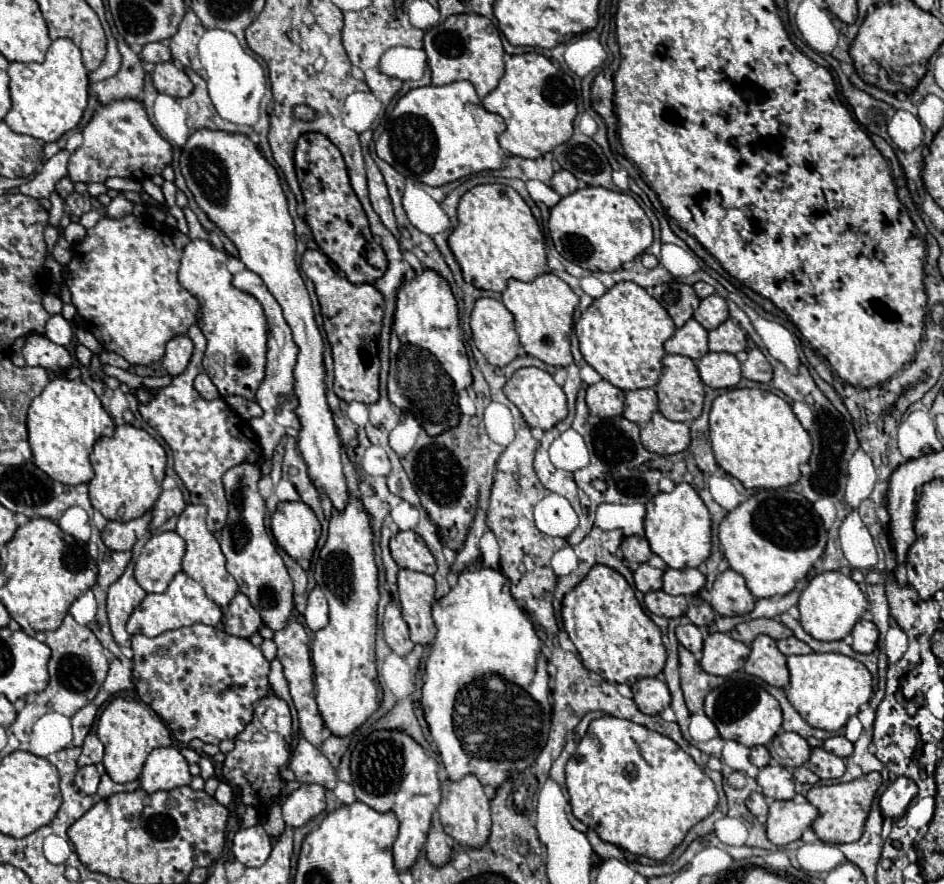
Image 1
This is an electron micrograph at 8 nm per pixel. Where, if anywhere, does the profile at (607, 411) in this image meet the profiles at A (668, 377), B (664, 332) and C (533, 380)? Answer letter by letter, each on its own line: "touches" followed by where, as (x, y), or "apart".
A: apart
B: touches (613, 385)
C: apart

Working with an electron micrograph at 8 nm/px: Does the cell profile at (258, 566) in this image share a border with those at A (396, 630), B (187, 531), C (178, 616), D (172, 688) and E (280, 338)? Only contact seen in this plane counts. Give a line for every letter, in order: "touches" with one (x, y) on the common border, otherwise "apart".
A: apart
B: touches (225, 563)
C: apart
D: apart
E: touches (260, 465)

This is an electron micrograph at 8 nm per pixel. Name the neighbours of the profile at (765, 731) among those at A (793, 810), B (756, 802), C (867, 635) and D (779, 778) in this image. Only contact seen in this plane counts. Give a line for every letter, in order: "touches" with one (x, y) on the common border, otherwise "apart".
A: apart
B: apart
C: apart
D: apart

